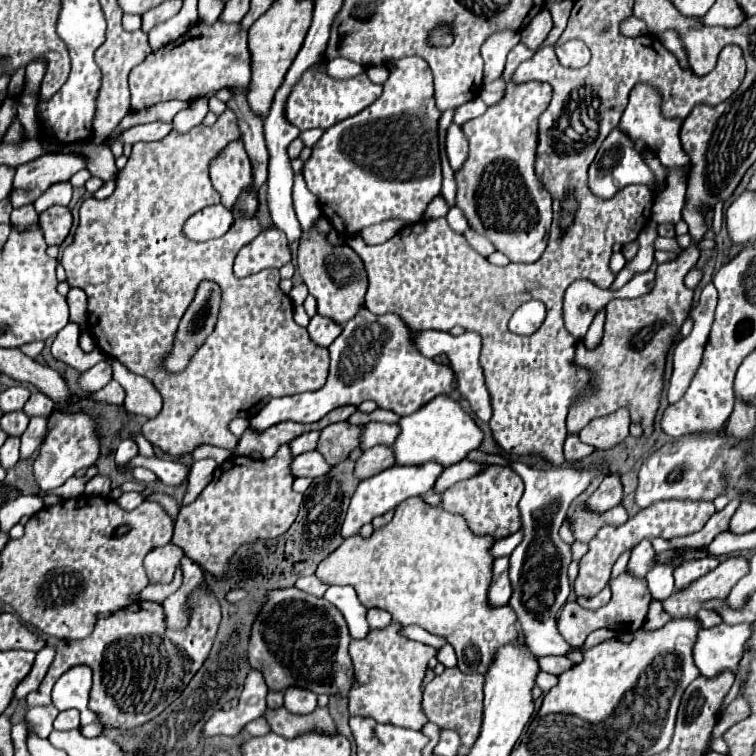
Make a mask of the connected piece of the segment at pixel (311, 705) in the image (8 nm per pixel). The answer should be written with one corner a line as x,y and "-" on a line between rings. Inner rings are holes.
289,686
285,690
283,706
293,714
311,714
317,706
317,694
311,694
311,690
303,690
301,686

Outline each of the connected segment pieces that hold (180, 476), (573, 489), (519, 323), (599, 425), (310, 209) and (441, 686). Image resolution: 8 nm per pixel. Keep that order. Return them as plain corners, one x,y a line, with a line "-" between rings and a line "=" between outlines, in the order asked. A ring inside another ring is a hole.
141,454
129,464
129,468
135,468
135,466
143,466
143,468
149,468
153,470
159,480
163,480
167,486
181,486
189,480
189,472
191,468
187,464
181,464
177,460
163,460
163,458
143,458
=
509,462
509,466
523,478
525,492
519,502
521,512
521,532
523,542
509,556
509,578
511,578
511,600
509,606
517,614
519,630
525,638
527,650
535,656
549,654
567,654
571,646
561,638
555,626
557,612
565,606
567,596
571,592
571,584
567,580
567,566
571,562
571,546
559,538
559,528
567,516
571,502
589,486
589,482
601,474
609,472
607,462
593,464
587,470
575,468
547,468
535,470
521,462
=
529,300
514,312
508,328
513,333
529,336
543,324
543,320
545,320
545,304
539,300
=
617,410
605,418
595,418
591,420
581,432
579,438
585,444
593,444
599,450
607,450
617,446
619,442
623,442
629,436
629,412
=
295,174
295,184
293,184
293,204
297,212
297,220
301,222
303,232
309,232
313,222
321,216
319,202
317,198
307,190
303,174
=
447,668
443,674
435,676
423,690
421,704
429,722
435,722
439,728
455,730
465,748
471,748
479,736
483,718
483,682
483,674
463,674
459,668

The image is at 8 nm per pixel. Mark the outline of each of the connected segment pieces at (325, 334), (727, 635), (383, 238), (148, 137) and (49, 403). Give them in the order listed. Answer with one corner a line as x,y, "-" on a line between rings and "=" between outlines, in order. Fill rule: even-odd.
313,316
309,326
307,326
307,332
309,332
309,338
317,344
317,346
329,346
339,334
341,334
341,326
335,324
333,320
329,318
323,318
323,316
=
721,622
715,628
699,630
693,658
695,666
701,670
703,676
711,678
723,670
737,670
737,664
743,654
743,644
751,634
749,624
727,626
=
391,220
391,222
381,222
381,224
375,224
375,226
369,226
361,232
363,240
367,244
383,244
387,242
389,238
393,238
399,230
403,228
403,222
399,220
=
151,122
151,124
139,124
119,134
117,140
123,144
137,144
137,142
155,142
165,138
171,132
171,122
=
33,392
31,398
23,406
23,412
29,418
35,418
35,416
45,416
47,418
53,408
55,408
55,402
51,398
47,398
43,392

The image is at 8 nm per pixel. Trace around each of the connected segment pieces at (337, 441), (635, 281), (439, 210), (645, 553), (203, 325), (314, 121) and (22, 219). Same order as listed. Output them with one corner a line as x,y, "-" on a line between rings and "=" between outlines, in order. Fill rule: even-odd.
335,422
321,430
317,452
323,454
327,464
339,464
349,456
351,450
359,446
361,426
353,426
349,422
=
647,270
643,274
633,274
633,278
621,290
617,290
617,294
619,294
619,298
643,296
653,288
653,280
655,280
655,270
=
443,196
433,198
433,200
431,200
431,206
427,206
427,210
425,210
425,214
423,214
423,220
441,218
441,216
447,214
447,210
449,210
449,204
443,200
=
649,540
639,542
633,548
633,552
631,552
631,560
627,564
627,572
633,574
635,578
645,578
647,572
657,564
655,562
655,556
657,554
655,554
655,550
653,550
653,546
651,546
=
211,280
199,282
199,290
195,292
195,298
193,298
191,306
185,310
185,314
183,314
183,318
179,322
171,352
161,360
161,366
163,366
165,372
177,374
177,372
183,372
189,366
195,350
199,346
203,346
207,336
213,332
217,316
219,316
219,306
221,306
221,290
219,290
219,286
215,286
215,282
211,282
=
321,62
319,66
311,66
301,76
297,86
289,94
289,100
285,106
285,116
291,124
295,124
301,130
309,130
309,128
327,130
329,126
341,122
349,116
355,116
361,110
365,110
367,106
371,106
381,96
381,92
383,92
383,88
379,84
373,84
367,78
367,74
359,74
349,80
335,80
325,74
325,62
=
21,206
21,208
15,208
11,212
11,222
17,226
17,228
25,228
33,222
37,222
37,212
33,206

